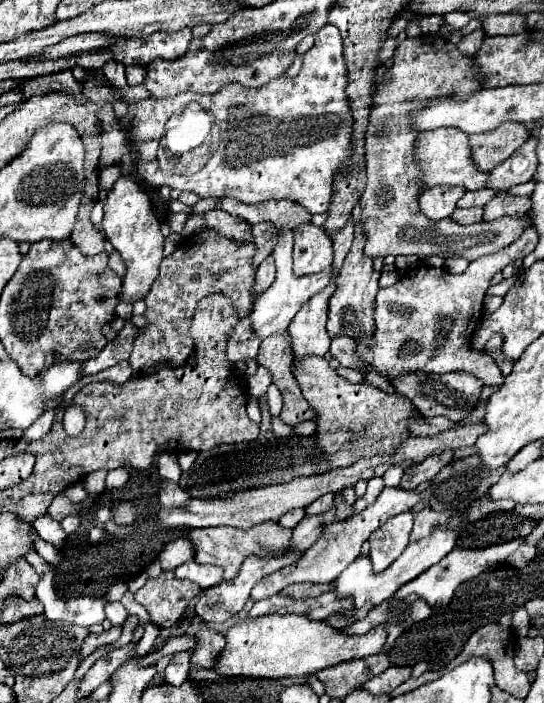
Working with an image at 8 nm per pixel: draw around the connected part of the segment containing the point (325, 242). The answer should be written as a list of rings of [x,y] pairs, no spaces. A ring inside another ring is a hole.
[[[300,224],[294,228],[293,250],[296,276],[322,272],[332,264],[330,236],[314,224]]]

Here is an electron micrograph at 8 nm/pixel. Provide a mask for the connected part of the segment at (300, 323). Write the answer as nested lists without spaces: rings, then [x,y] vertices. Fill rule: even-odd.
[[[334,282],[308,300],[296,318],[292,320],[288,332],[292,336],[294,358],[296,362],[306,356],[324,356],[330,348],[330,336],[326,332],[326,314],[328,314],[328,298],[334,290]]]

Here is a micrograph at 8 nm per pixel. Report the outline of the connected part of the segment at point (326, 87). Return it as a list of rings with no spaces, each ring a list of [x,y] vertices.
[[[326,24],[314,34],[314,46],[306,52],[304,62],[302,62],[302,70],[294,78],[288,78],[288,76],[274,78],[272,82],[268,82],[268,86],[262,86],[260,90],[244,90],[244,86],[224,86],[224,90],[220,90],[220,94],[212,94],[212,96],[186,92],[186,94],[166,98],[166,100],[154,100],[154,98],[140,100],[136,104],[130,104],[130,112],[126,118],[120,120],[120,124],[122,124],[122,130],[126,132],[126,136],[132,144],[132,150],[136,152],[134,164],[138,168],[138,174],[150,186],[170,186],[176,190],[190,190],[190,192],[198,194],[200,198],[230,196],[230,198],[236,198],[244,204],[260,204],[266,200],[288,198],[288,200],[302,204],[310,214],[322,214],[330,206],[332,178],[336,172],[348,168],[350,154],[352,154],[352,114],[348,110],[348,98],[344,94],[346,84],[348,84],[348,76],[346,76],[346,64],[344,64],[344,56],[342,56],[342,36],[340,36],[340,30],[336,26]]]

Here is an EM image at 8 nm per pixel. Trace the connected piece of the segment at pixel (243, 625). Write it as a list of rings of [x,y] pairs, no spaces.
[[[272,614],[260,618],[238,620],[226,634],[226,648],[218,658],[214,670],[222,676],[246,676],[246,678],[292,678],[316,674],[324,668],[368,658],[382,652],[386,644],[386,626],[376,626],[364,636],[344,634],[332,628],[324,620],[310,620],[298,614]]]

